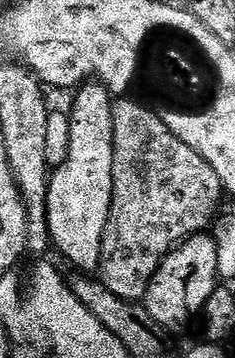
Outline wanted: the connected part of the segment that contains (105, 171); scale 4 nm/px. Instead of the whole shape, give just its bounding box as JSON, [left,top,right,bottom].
[45,84,114,272]

